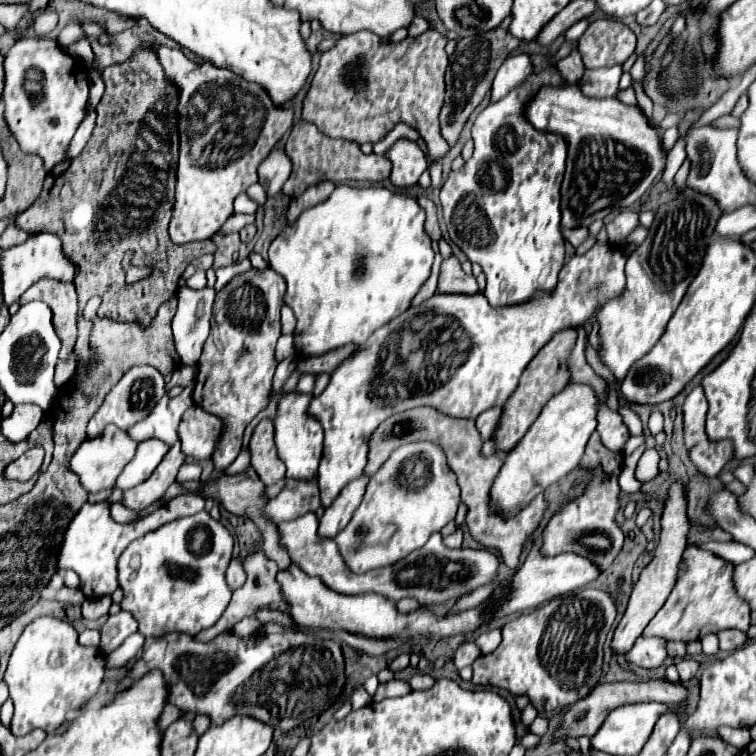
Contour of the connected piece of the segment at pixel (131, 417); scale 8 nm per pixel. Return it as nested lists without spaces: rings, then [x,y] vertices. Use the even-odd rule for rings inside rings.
[[[140,365],[140,367],[132,367],[126,371],[126,375],[114,385],[114,389],[106,395],[102,407],[96,411],[96,415],[90,419],[88,423],[88,437],[98,437],[106,425],[114,423],[118,425],[120,429],[128,431],[130,427],[134,427],[136,423],[144,421],[154,405],[166,395],[166,381],[164,381],[164,375],[156,369],[156,367],[150,367],[150,365]]]

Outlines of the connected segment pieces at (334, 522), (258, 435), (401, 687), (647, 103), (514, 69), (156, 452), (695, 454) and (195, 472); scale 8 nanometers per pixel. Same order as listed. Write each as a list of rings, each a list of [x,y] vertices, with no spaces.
[[[364,475],[356,481],[352,481],[350,485],[346,485],[346,489],[342,489],[342,493],[336,497],[336,501],[324,511],[324,515],[320,519],[320,527],[318,527],[318,535],[322,539],[336,537],[336,533],[348,525],[348,521],[352,519],[354,511],[358,509],[360,501],[362,501],[366,481],[368,481],[368,477]]]
[[[262,419],[254,429],[250,439],[250,453],[252,467],[264,485],[274,485],[286,477],[286,467],[276,453],[274,425],[270,419]]]
[[[392,679],[392,681],[388,681],[388,683],[384,683],[384,685],[378,687],[378,691],[376,691],[376,695],[374,695],[374,701],[382,701],[382,699],[386,699],[386,697],[406,695],[406,693],[410,693],[410,691],[412,691],[412,687],[410,687],[408,681],[404,681],[404,679]]]
[[[642,81],[633,82],[632,86],[636,93],[638,106],[640,107],[640,109],[642,109],[644,115],[648,117],[650,124],[656,126],[654,118],[652,117],[653,103],[651,99],[644,93]]]
[[[526,53],[510,55],[496,73],[494,87],[492,87],[492,93],[490,93],[490,101],[496,103],[502,97],[506,97],[508,91],[524,85],[524,81],[532,73],[534,73],[534,65],[532,65],[532,61],[530,61],[530,57]]]
[[[146,439],[142,443],[138,443],[136,455],[124,467],[122,475],[116,481],[116,487],[126,491],[126,489],[136,487],[142,481],[146,481],[152,475],[152,471],[158,467],[158,463],[162,461],[162,457],[166,455],[168,449],[170,447],[164,441],[158,441],[158,439]]]
[[[694,387],[684,401],[684,443],[696,469],[706,477],[714,477],[732,457],[730,441],[712,443],[704,433],[706,397],[700,387]]]
[[[184,465],[178,473],[178,481],[182,481],[182,483],[186,483],[186,481],[200,483],[200,473],[202,473],[200,465]]]

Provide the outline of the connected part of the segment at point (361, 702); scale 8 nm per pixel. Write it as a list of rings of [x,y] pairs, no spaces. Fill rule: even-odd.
[[[356,687],[354,695],[352,695],[352,709],[362,709],[366,705],[372,703],[372,697],[366,693],[364,687]]]

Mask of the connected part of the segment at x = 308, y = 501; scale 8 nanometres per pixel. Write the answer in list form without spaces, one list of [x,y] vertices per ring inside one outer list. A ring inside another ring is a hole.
[[[288,479],[284,491],[280,491],[266,507],[266,515],[274,523],[292,521],[300,515],[316,511],[320,507],[318,479]]]

